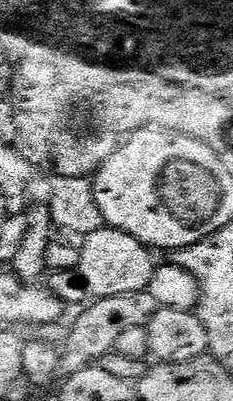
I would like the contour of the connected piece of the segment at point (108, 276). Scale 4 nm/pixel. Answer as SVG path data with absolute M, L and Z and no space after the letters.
M105 225L100 230L91 231L89 235L83 236L79 248L78 270L82 281L88 287L89 296L101 299L148 290L148 283L154 270L153 252L134 237L130 237L130 233Z

